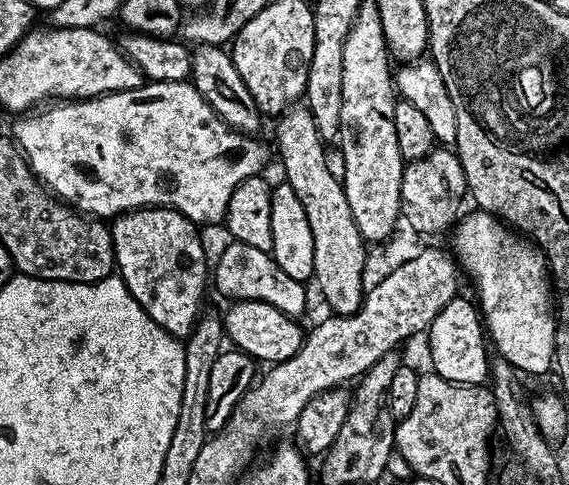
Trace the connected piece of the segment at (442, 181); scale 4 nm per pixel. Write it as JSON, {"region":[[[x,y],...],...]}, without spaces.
{"region":[[[433,149],[422,159],[407,162],[402,169],[402,219],[406,220],[422,237],[438,235],[441,231],[449,232],[455,226],[460,212],[463,210],[462,198],[467,198],[466,178],[457,154],[450,149]]]}

